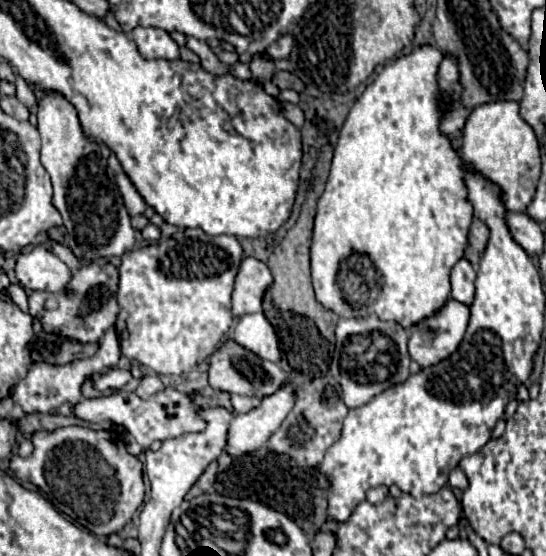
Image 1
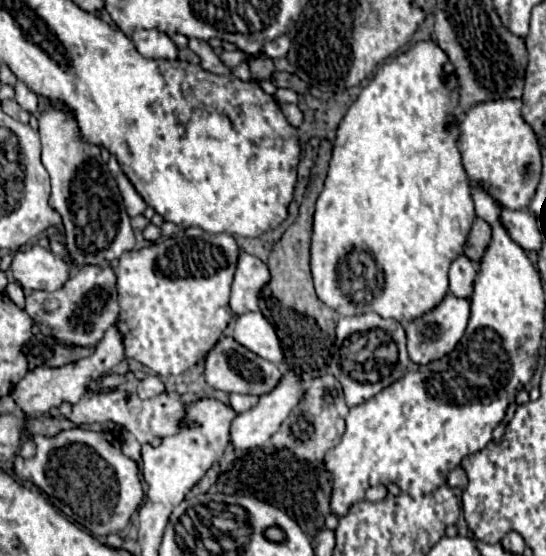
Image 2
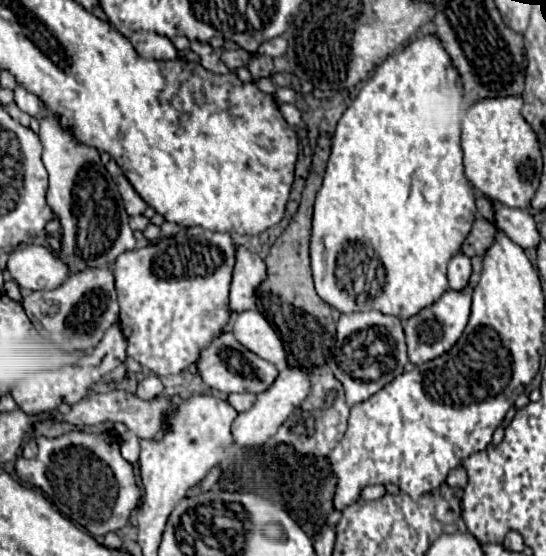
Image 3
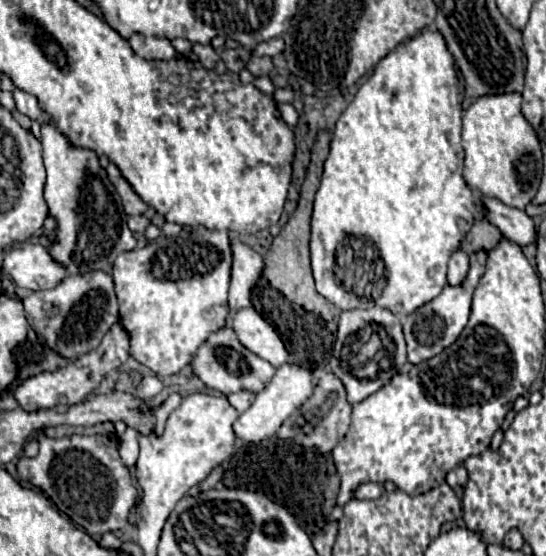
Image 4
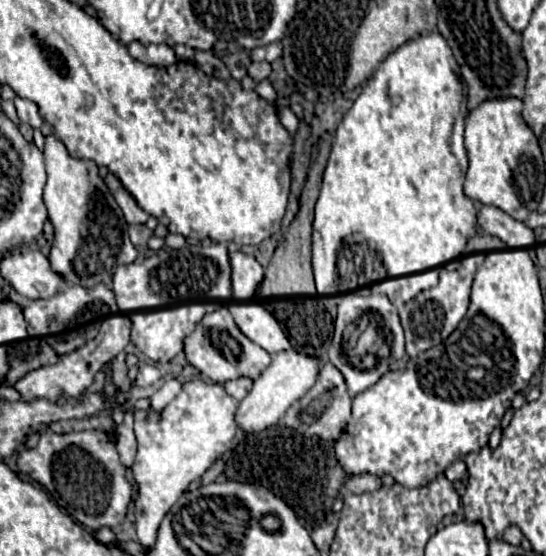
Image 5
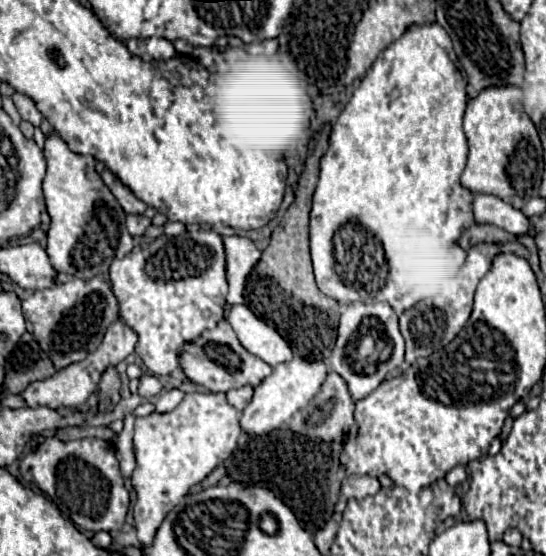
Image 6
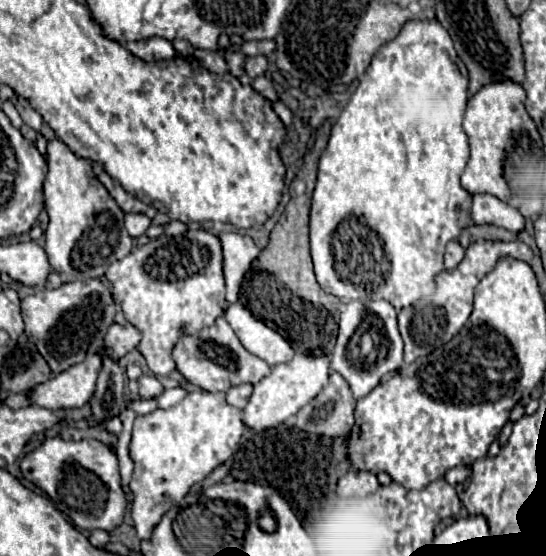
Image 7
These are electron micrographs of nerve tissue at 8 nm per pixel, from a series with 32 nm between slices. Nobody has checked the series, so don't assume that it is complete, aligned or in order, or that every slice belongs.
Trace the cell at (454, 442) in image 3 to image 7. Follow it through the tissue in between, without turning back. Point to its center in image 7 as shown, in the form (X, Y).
(442, 413)

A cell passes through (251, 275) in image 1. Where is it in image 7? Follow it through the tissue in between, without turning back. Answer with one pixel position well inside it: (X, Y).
(239, 250)

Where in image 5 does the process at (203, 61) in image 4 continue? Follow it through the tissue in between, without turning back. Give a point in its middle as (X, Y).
(209, 63)

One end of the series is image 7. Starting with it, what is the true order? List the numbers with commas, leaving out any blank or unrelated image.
7, 6, 5, 4, 3, 2, 1

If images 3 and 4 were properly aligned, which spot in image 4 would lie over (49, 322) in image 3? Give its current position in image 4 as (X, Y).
(49, 322)

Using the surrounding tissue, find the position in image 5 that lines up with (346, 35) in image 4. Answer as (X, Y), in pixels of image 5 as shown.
(347, 39)

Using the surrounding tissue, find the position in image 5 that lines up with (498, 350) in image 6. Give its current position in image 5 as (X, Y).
(497, 343)

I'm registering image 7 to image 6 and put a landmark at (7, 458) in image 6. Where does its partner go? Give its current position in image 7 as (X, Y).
(7, 458)

